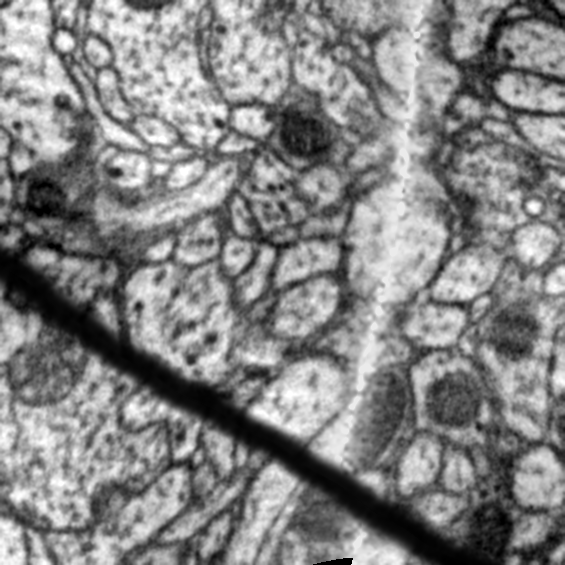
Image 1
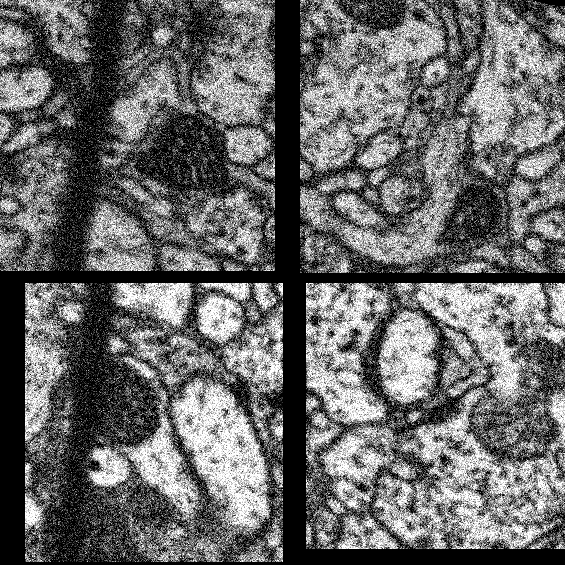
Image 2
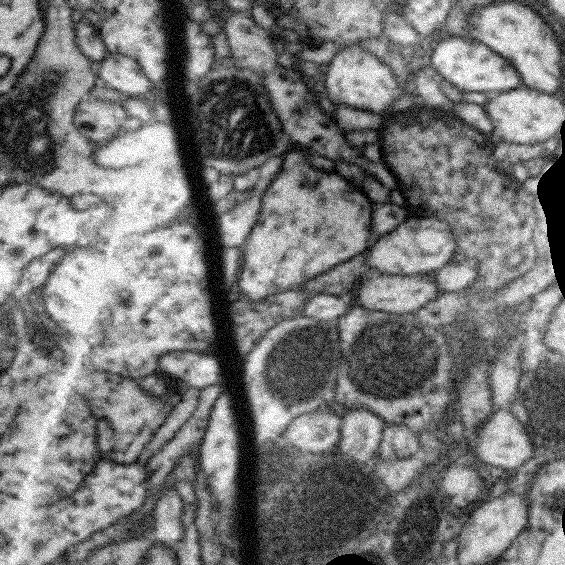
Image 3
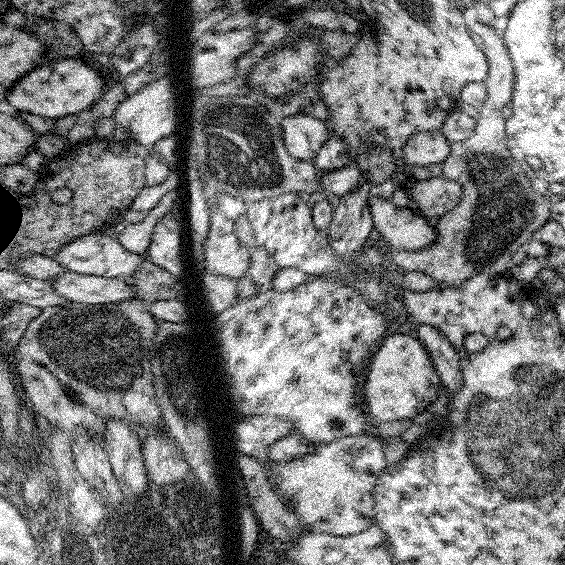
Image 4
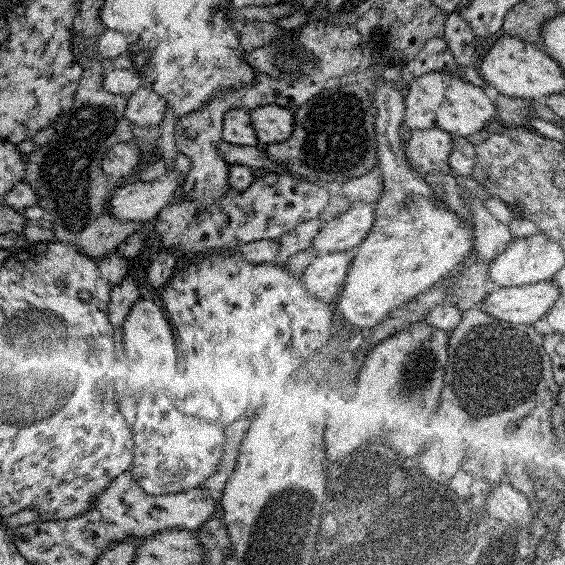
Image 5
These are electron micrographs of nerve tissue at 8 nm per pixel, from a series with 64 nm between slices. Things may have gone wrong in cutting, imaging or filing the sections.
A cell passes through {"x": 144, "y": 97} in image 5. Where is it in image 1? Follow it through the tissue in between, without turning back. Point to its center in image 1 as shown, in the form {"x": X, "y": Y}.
{"x": 155, "y": 132}

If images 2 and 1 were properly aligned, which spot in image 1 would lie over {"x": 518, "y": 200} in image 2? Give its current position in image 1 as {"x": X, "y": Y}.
{"x": 4, "y": 182}

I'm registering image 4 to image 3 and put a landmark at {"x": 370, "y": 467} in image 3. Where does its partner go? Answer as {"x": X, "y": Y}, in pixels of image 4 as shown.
{"x": 119, "y": 494}

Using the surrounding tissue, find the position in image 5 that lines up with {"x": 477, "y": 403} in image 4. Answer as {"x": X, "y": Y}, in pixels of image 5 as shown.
{"x": 90, "y": 352}

